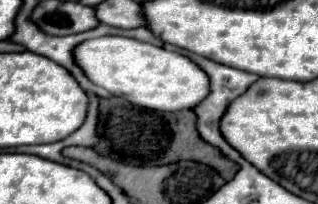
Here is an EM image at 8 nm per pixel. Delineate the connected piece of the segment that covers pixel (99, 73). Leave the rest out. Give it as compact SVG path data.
M125 36L95 38L77 46L75 58L91 82L141 108L159 112L193 110L209 96L209 76L193 60L141 40Z

